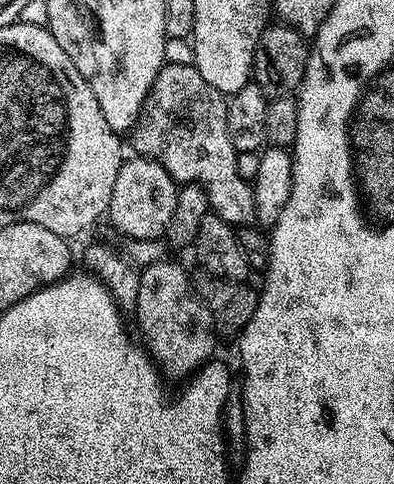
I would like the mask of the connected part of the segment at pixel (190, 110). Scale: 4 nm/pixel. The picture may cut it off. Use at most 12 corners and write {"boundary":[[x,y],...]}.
{"boundary":[[193,62],[156,73],[134,147],[237,229],[255,222],[227,96]]}

